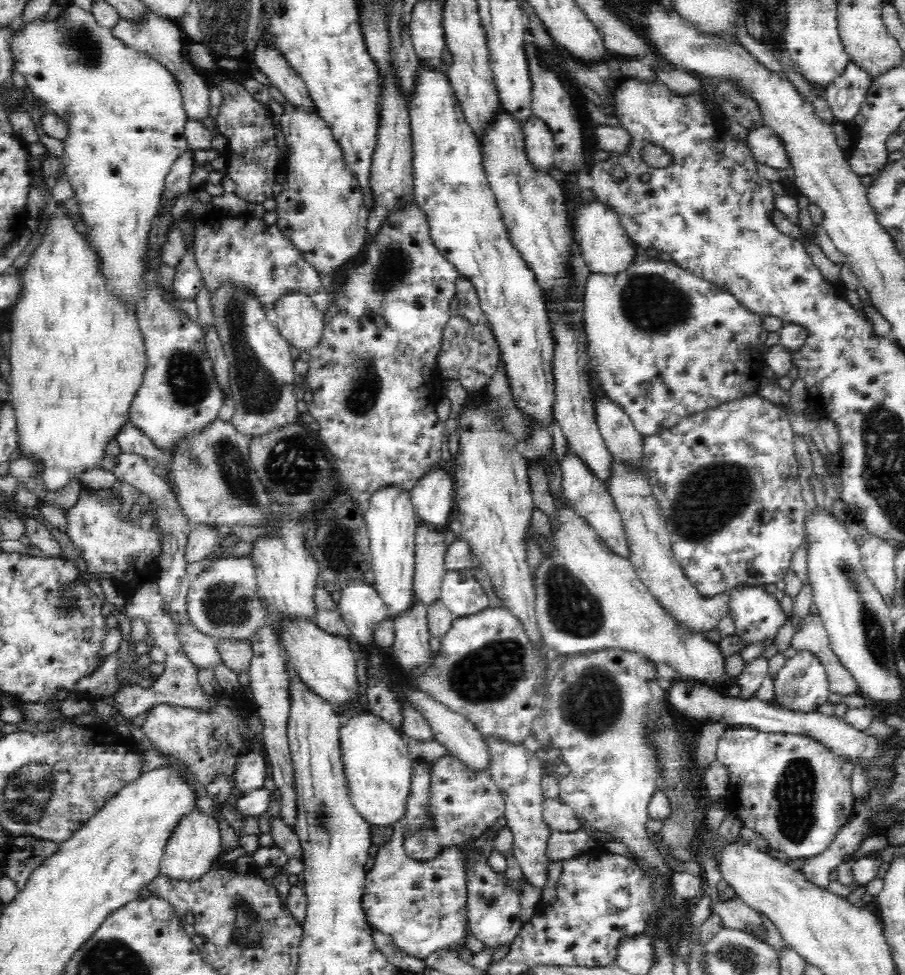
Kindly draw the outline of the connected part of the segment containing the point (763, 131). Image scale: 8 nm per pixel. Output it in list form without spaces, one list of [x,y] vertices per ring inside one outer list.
[[[767,125],[748,129],[746,144],[753,152],[756,162],[767,164],[778,170],[790,166],[783,142]]]

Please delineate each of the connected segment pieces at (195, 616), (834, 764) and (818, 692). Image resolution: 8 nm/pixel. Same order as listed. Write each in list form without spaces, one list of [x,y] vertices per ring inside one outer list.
[[[228,556],[212,561],[189,587],[187,615],[198,631],[215,639],[247,640],[257,628],[264,625],[265,610],[262,609],[255,570],[248,556]]]
[[[738,725],[726,731],[718,743],[716,758],[720,764],[726,766],[729,776],[729,785],[727,786],[728,805],[732,812],[738,816],[738,820],[740,820],[746,828],[750,828],[750,830],[754,830],[758,836],[762,836],[762,838],[766,840],[766,844],[768,844],[772,850],[778,850],[778,852],[786,854],[790,860],[808,859],[822,854],[824,850],[834,842],[836,834],[844,828],[844,825],[848,824],[848,820],[850,820],[852,812],[855,809],[854,804],[858,801],[852,794],[851,779],[841,773],[843,760],[838,759],[838,757],[832,754],[822,743],[818,743],[812,738],[803,735],[782,734],[781,732],[776,732],[776,734],[773,732],[760,732],[746,725]]]
[[[800,649],[790,658],[787,658],[784,666],[778,670],[773,685],[774,697],[772,704],[794,711],[818,711],[822,704],[826,704],[828,695],[831,693],[826,669],[820,657],[810,649]]]

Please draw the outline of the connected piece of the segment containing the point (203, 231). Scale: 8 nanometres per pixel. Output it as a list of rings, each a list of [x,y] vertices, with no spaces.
[[[211,210],[196,222],[196,234],[194,234],[195,260],[200,267],[203,283],[209,291],[215,289],[220,283],[228,279],[235,279],[239,283],[244,283],[252,293],[260,299],[264,305],[264,311],[272,314],[273,304],[280,295],[287,290],[298,289],[300,293],[311,297],[318,292],[321,286],[320,273],[316,272],[316,267],[307,262],[303,252],[295,245],[287,234],[280,229],[276,223],[269,225],[264,221],[264,217],[256,218],[248,212],[225,213]]]

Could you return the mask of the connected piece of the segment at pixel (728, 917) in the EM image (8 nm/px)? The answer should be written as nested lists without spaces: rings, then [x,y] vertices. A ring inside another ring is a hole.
[[[734,896],[727,901],[719,901],[712,906],[712,912],[718,914],[722,918],[723,926],[726,928],[738,928],[738,930],[746,930],[746,926],[762,926],[764,930],[766,926],[760,918],[756,909],[749,907],[740,897]]]

